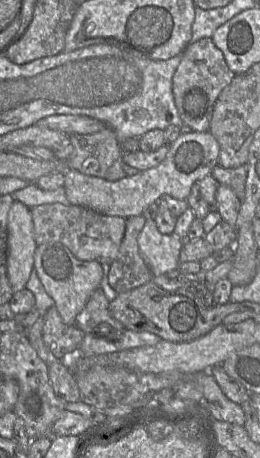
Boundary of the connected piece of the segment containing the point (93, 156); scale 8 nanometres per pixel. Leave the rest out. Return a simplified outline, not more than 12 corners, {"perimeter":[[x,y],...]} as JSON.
{"perimeter":[[114,131],[71,134],[67,167],[105,178],[121,158]]}

